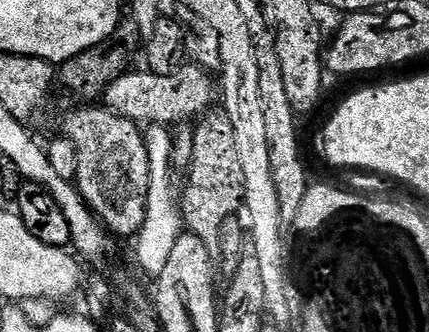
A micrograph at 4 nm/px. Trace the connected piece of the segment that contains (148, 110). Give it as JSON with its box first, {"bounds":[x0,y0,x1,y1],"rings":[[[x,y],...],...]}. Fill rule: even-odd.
{"bounds":[102,63,213,127],"rings":[[[196,63],[181,64],[170,75],[143,72],[129,71],[114,79],[114,83],[110,83],[110,87],[102,94],[103,104],[119,117],[134,121],[141,127],[176,125],[179,121],[188,120],[191,122],[213,104],[211,103],[213,78]]]}

